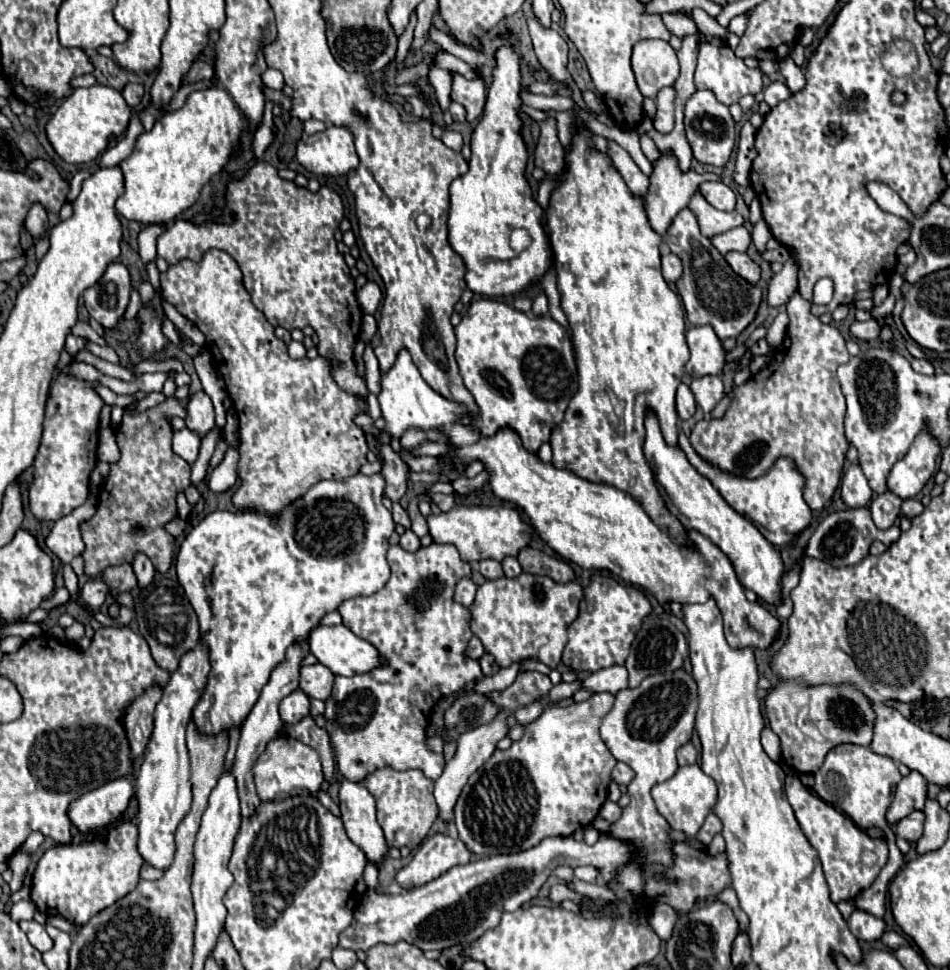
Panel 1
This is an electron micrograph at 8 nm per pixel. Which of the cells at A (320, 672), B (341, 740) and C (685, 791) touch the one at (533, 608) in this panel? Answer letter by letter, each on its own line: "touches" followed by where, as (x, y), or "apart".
A: apart
B: touches (471, 621)
C: apart

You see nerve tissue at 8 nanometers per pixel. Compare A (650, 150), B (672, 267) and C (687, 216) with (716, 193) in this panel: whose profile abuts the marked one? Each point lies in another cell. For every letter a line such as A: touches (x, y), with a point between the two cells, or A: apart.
A: apart
B: apart
C: apart

